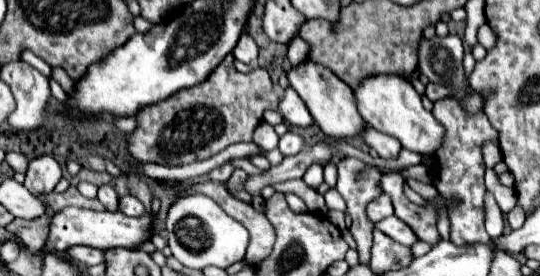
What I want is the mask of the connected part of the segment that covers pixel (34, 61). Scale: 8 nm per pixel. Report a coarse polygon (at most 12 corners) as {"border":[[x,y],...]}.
{"border":[[29,50],[21,54],[21,60],[35,66],[41,74],[51,78],[51,66]]}

